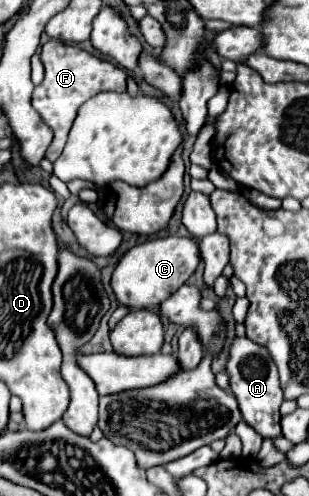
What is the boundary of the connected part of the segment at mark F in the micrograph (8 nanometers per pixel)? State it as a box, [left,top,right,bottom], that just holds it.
[33,39,127,163]

